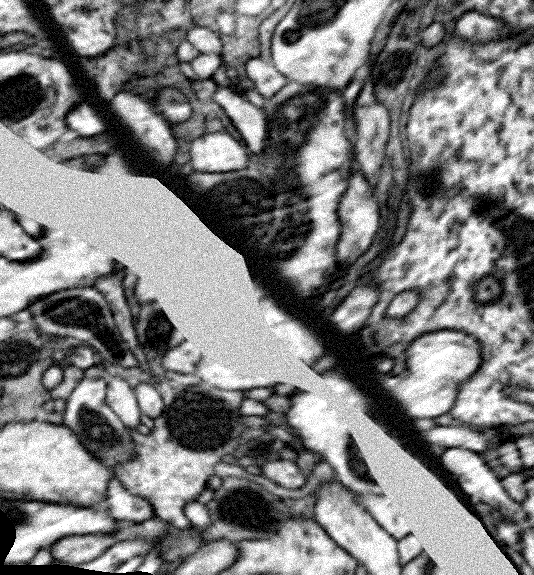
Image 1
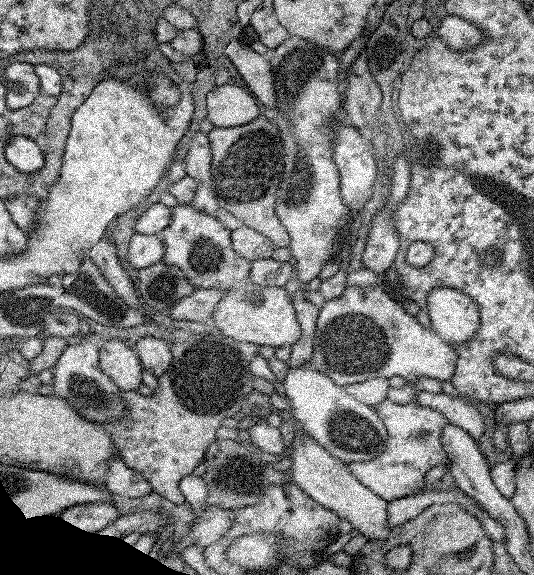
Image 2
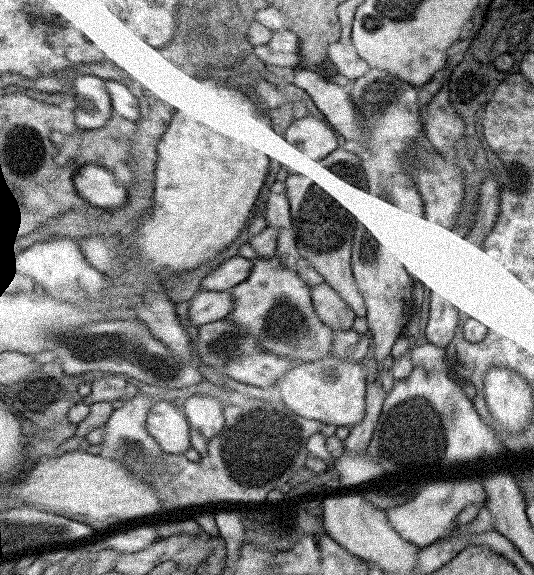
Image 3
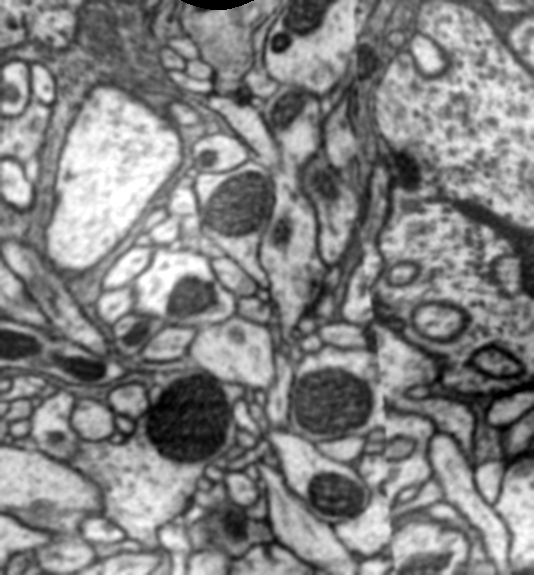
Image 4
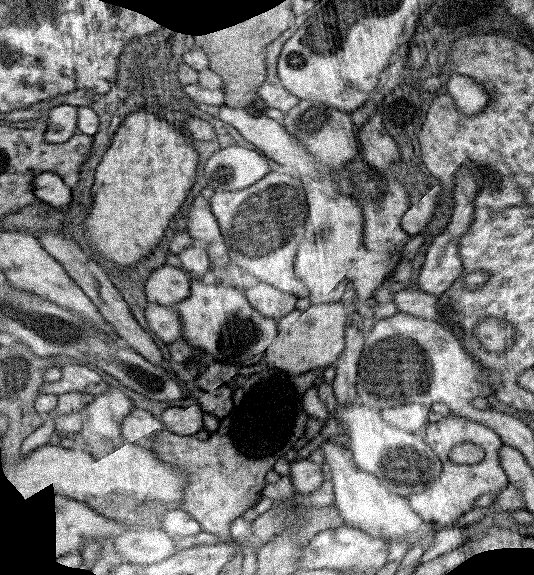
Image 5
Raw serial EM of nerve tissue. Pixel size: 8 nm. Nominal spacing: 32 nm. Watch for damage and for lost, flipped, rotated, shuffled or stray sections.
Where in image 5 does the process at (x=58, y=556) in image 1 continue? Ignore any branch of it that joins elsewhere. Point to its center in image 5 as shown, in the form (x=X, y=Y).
(x=138, y=546)

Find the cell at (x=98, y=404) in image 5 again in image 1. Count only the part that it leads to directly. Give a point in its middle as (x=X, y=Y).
(x=88, y=404)

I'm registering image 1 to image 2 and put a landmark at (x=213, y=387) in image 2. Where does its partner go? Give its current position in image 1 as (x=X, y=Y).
(x=203, y=431)

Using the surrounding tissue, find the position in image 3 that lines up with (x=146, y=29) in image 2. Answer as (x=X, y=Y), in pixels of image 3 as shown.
(x=239, y=33)

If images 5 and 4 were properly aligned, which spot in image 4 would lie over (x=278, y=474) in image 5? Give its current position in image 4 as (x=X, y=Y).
(x=211, y=481)

